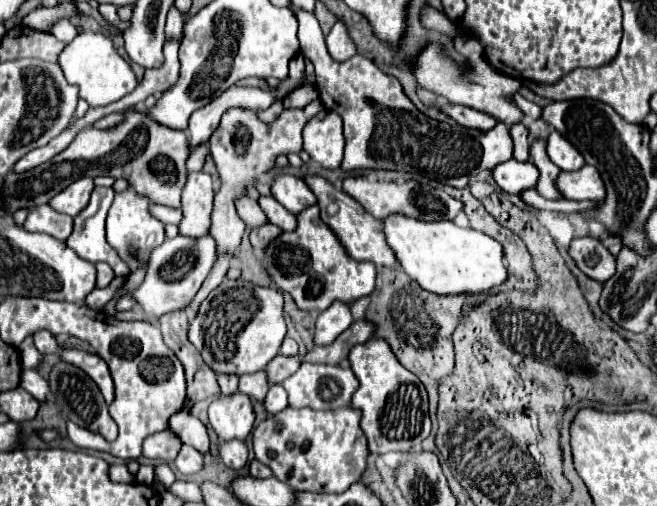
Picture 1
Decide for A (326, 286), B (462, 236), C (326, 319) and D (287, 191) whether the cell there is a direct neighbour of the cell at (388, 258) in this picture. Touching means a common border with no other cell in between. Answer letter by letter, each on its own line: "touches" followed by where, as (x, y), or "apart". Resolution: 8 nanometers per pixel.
A: touches (342, 243)
B: touches (389, 244)
C: apart
D: touches (311, 190)

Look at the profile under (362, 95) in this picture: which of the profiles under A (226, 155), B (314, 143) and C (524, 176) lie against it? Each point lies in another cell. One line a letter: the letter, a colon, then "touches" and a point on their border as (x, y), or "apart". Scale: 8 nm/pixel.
A: touches (322, 103)
B: touches (342, 132)
C: touches (501, 162)

